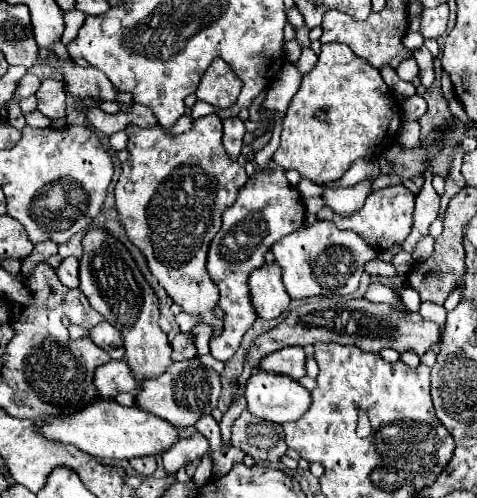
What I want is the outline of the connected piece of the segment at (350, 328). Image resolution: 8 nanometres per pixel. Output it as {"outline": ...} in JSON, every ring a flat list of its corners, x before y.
{"outline":[[316,298,308,304,288,312,288,316,272,330,264,332,250,348,246,356,244,372,238,380,248,380,252,376,252,366,264,354,272,354,284,346,306,346,316,342,338,342,338,344,354,344,366,352,378,354,382,348,394,348,398,352,414,350,416,354,424,354,428,348,438,344,442,328,434,322,426,322,418,312,400,312,388,304,372,304,364,298,356,300,334,300,334,298]]}

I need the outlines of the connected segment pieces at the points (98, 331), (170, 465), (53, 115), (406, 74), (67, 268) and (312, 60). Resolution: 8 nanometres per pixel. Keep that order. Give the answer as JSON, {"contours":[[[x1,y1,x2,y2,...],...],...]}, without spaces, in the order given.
{"contours":[[[100,322,98,326,94,326,90,330,90,338,102,348,106,350,112,358,122,358,124,354,124,344,122,344,122,334,110,326,108,322]],[[194,434,192,438,184,438,168,450,168,454,162,454,162,464,168,476,174,476,182,466,194,462,202,454,208,452,208,440,202,434]],[[42,80,42,86,36,92,38,98,38,110,48,116,50,120,64,118,66,116,66,94,64,94,64,82,60,80]],[[410,56,410,58,402,60,402,62,400,62,400,66,398,66,396,70,398,70,398,76,400,76,402,80,412,82,412,80,414,80,414,76,418,74,418,64,416,64,416,60]],[[64,258,60,262,60,266,56,268,56,276,60,278,60,282,68,288,78,288,78,274,76,274,76,258]],[[303,48,300,58,294,63,294,65,302,72,302,74,308,73,316,65,318,60,315,52,310,48]]]}

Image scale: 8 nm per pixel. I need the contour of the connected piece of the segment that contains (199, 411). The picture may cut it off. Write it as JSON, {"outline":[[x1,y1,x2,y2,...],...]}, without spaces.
{"outline":[[190,358,182,362,172,362,158,378,144,380,142,390,138,390,136,394,136,404,142,410,158,414,160,418,172,422,174,426,194,426,200,416,210,414,216,408,220,390,220,374,206,368,198,358]]}

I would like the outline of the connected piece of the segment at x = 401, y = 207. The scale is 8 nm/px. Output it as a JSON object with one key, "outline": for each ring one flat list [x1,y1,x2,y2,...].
{"outline":[[388,186,382,190,374,190,368,194,364,206,350,216,336,214,328,206,318,212,318,220,332,220,340,230,352,230,362,236,374,250,388,250,394,244,400,244,412,228,412,210,414,210,414,194,406,186]]}

